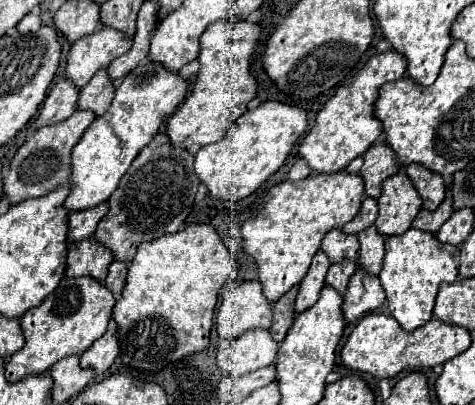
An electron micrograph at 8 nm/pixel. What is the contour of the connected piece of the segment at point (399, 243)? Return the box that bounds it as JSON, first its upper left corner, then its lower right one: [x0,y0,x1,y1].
[379,229,459,331]

